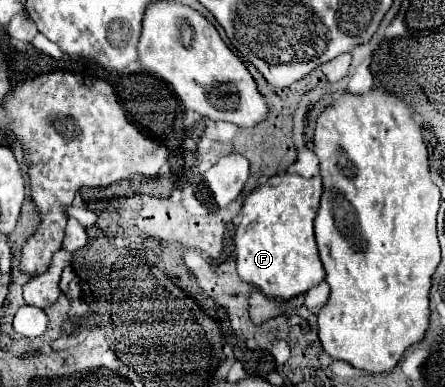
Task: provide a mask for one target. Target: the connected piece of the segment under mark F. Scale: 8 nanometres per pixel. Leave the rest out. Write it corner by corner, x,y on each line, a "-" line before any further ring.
284,173
270,177
246,197
242,221
234,235
238,275
242,281
256,285
264,297
290,301
324,281
324,267
314,241
314,217
320,207
320,195
320,177
306,179

